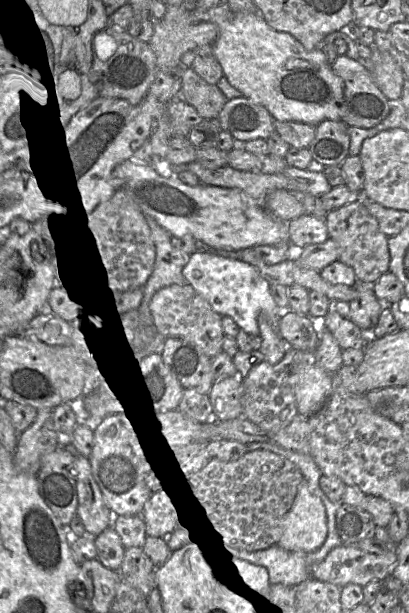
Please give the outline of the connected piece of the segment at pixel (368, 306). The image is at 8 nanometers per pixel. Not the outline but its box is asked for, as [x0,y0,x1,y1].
[350,282,384,330]

